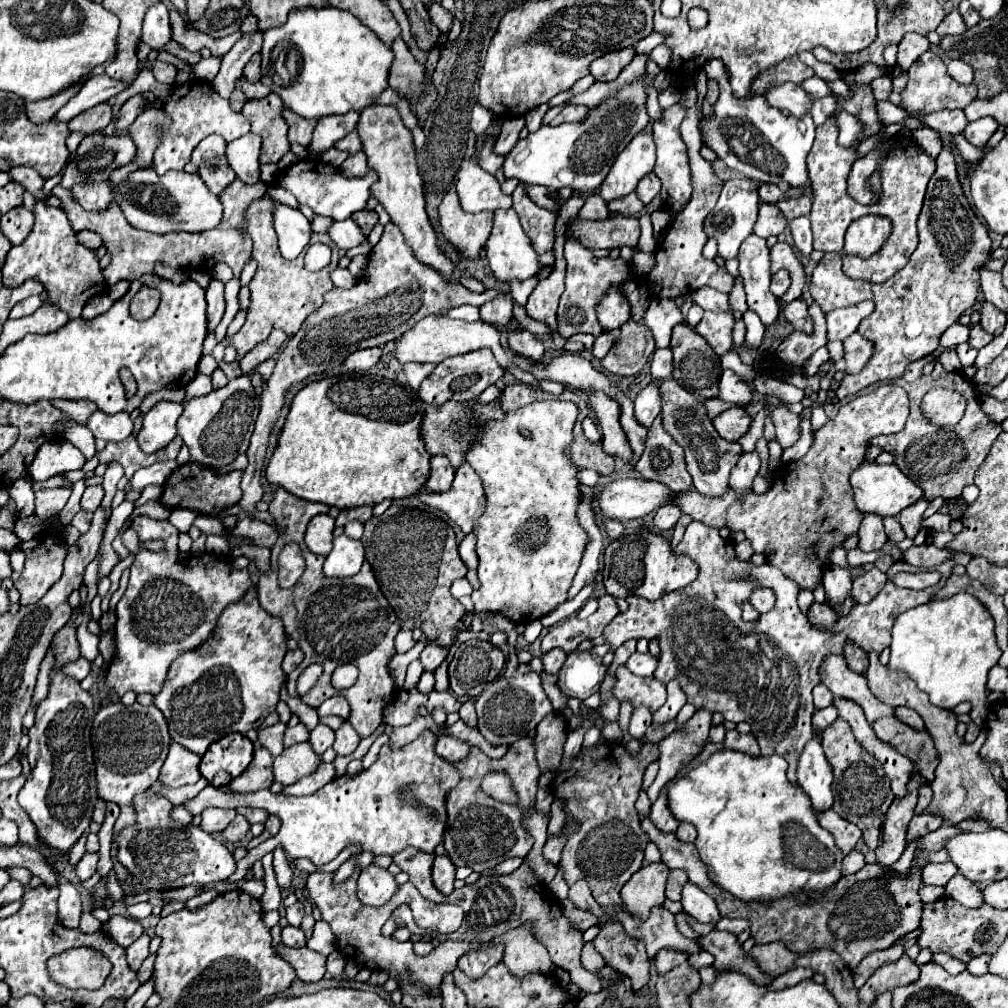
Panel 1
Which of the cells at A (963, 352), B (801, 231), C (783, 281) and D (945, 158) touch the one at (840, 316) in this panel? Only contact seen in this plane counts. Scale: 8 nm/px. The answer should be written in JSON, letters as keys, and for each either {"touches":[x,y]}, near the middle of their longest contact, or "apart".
{"A":"apart","B":"apart","C":"apart","D":{"touches":[856,304]}}

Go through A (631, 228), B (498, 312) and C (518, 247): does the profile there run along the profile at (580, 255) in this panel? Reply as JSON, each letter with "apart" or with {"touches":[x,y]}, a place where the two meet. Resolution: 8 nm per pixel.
{"A":{"touches":[580,241]},"B":"apart","C":"apart"}

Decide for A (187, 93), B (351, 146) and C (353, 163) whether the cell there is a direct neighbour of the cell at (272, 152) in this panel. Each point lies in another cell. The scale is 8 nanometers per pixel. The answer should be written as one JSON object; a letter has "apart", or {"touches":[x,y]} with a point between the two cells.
{"A":{"touches":[248,119]},"B":"apart","C":"apart"}

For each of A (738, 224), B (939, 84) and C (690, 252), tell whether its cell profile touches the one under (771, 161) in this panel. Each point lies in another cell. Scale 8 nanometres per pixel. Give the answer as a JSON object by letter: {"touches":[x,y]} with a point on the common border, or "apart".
{"A":{"touches":[748,178]},"B":"apart","C":{"touches":[701,134]}}

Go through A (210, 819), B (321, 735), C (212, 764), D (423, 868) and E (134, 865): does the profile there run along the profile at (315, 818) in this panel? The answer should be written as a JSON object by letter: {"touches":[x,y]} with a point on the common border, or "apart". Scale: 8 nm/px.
{"A":{"touches":[218,806]},"B":"apart","C":{"touches":[216,786]},"D":{"touches":[414,849]},"E":{"touches":[234,872]}}

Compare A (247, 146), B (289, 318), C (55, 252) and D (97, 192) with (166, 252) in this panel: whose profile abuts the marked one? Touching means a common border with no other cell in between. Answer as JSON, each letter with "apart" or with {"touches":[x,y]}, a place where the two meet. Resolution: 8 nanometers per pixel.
{"A":{"touches":[246,182]},"B":{"touches":[242,225]},"C":{"touches":[69,220]},"D":{"touches":[87,209]}}

